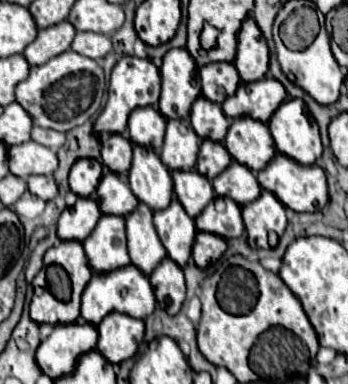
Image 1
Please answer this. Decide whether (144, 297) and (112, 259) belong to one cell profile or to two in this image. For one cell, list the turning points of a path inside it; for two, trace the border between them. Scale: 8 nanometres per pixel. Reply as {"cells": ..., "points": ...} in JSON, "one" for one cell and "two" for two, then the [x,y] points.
{"cells":"two","points":[[94,274],[109,275],[110,272],[118,271],[118,268],[126,267],[128,266],[128,264],[131,263]]}

